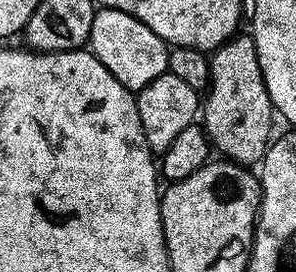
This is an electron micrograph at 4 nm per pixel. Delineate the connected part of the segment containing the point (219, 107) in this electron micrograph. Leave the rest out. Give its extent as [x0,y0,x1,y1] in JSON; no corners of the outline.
[202,32,274,167]

